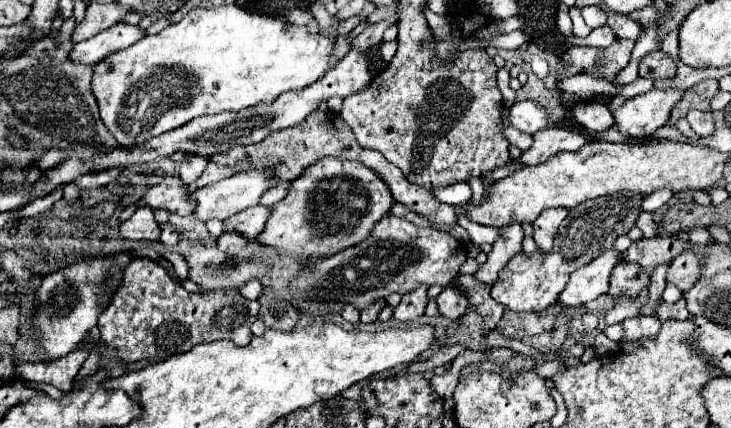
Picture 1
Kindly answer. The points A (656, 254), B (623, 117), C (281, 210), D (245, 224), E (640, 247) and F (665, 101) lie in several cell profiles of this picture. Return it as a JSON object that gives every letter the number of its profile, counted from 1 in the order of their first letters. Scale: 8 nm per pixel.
{"A":1,"B":2,"C":3,"D":4,"E":1,"F":2}

